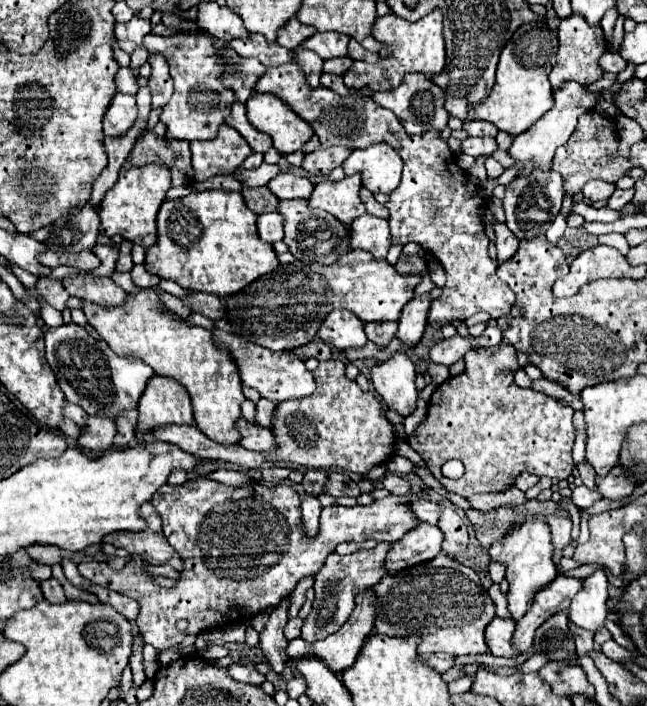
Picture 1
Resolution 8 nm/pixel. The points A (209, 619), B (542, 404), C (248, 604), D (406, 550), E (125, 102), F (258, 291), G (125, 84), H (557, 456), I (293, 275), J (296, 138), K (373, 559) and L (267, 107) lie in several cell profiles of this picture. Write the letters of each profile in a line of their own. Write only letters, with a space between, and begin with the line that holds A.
A C
B H
D
E
F I
G
J L
K

